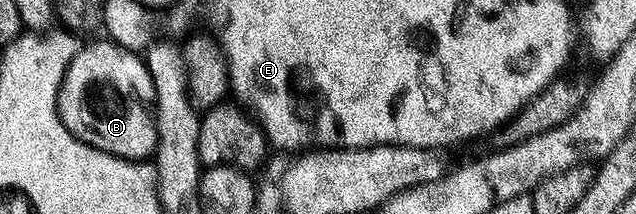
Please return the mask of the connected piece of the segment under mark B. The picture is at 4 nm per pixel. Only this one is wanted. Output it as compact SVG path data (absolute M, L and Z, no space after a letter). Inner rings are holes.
M109 39L103 41L94 41L91 45L83 44L79 48L76 56L68 63L66 74L62 80L62 85L58 89L58 114L64 123L64 127L68 127L68 131L72 131L72 135L76 139L80 139L84 143L88 143L92 147L96 147L105 153L111 153L117 157L122 157L126 161L145 161L155 152L157 147L157 123L155 121L155 110L152 106L155 104L154 87L152 75L149 74L149 67L145 60L135 50L126 49L122 45L115 45Z

